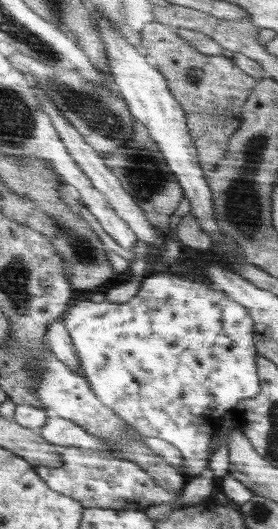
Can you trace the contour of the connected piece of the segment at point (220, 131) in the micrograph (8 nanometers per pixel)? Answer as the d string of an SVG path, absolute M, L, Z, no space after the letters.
M145 24L145 44L142 52L155 58L159 72L168 82L169 92L180 102L188 124L189 136L198 150L203 169L214 168L225 159L229 151L229 138L239 130L242 108L256 88L258 80L240 69L230 58L223 55L208 55L197 52L189 41L179 36L164 24Z

